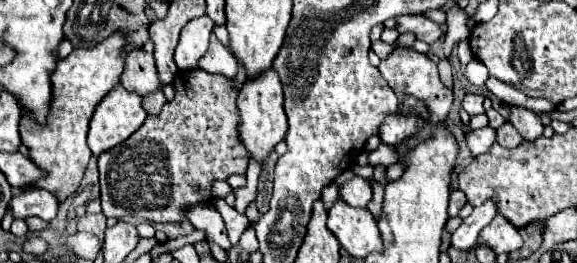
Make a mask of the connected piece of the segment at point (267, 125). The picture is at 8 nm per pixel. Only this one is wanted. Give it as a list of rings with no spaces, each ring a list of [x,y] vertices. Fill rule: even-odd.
[[[269,68],[267,72],[261,72],[259,76],[247,80],[237,94],[237,108],[241,116],[241,126],[239,126],[241,140],[249,150],[249,154],[259,162],[263,162],[267,154],[273,150],[273,146],[281,142],[287,132],[287,116],[283,110],[283,90],[281,90],[277,72]]]

